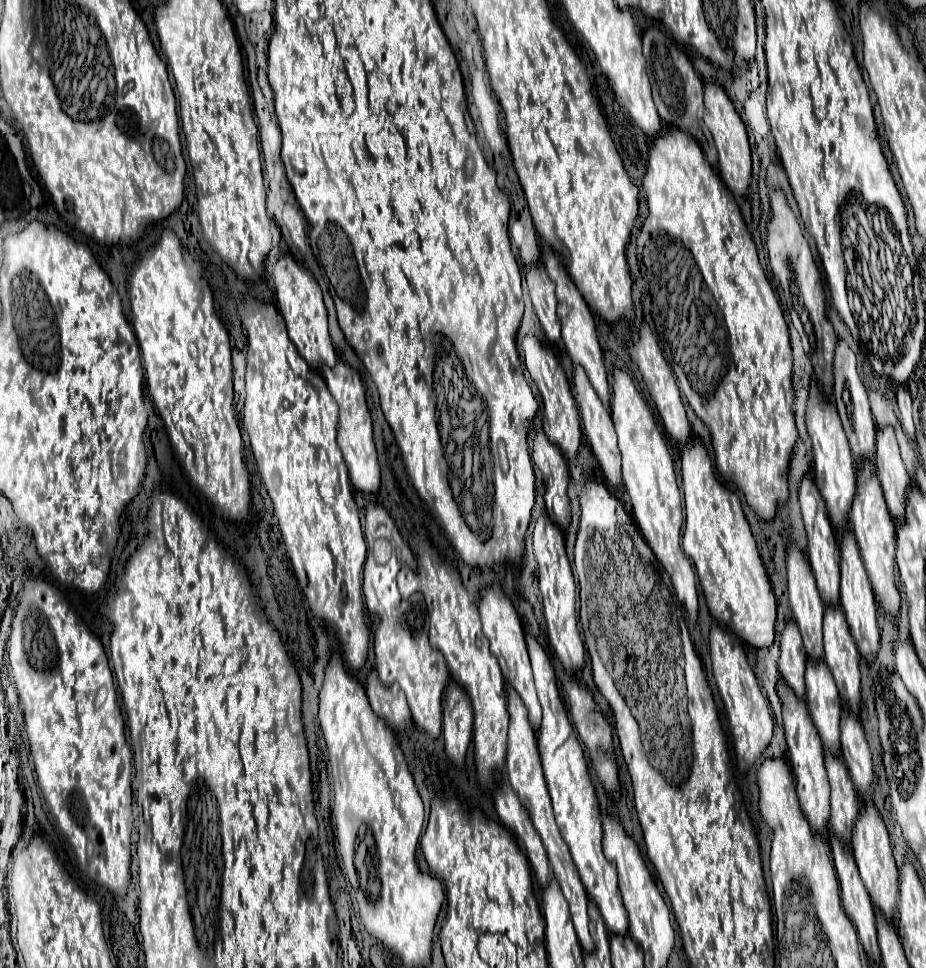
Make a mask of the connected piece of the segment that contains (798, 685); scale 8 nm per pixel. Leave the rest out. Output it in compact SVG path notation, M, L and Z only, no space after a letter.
M787 622L783 634L781 634L781 656L779 656L779 672L785 678L785 682L795 690L795 694L801 698L805 696L805 662L807 654L803 652L803 640L797 630L795 622Z

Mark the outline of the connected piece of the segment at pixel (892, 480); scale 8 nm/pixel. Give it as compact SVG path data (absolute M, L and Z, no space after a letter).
M891 426L877 430L877 452L875 452L877 476L881 480L885 500L893 518L901 520L905 514L905 492L909 486L909 476L899 452L895 430Z

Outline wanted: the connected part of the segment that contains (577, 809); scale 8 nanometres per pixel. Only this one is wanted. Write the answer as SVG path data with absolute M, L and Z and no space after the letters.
M527 628L527 648L531 656L531 666L533 666L533 676L535 676L535 686L539 694L539 702L543 708L543 724L537 734L537 744L539 744L539 754L543 762L543 772L545 780L549 786L549 794L553 800L553 810L555 810L555 820L561 830L563 840L567 842L573 862L577 866L577 872L581 876L581 882L589 894L589 898L599 906L601 916L605 920L605 926L611 934L627 934L629 920L625 914L625 906L621 906L621 892L617 890L617 874L613 870L613 864L609 864L603 856L601 850L601 816L599 816L599 804L595 798L595 788L589 778L589 768L587 760L583 754L583 748L575 736L575 730L567 718L567 710L563 704L563 698L557 688L557 676L555 670L537 642L535 634Z

